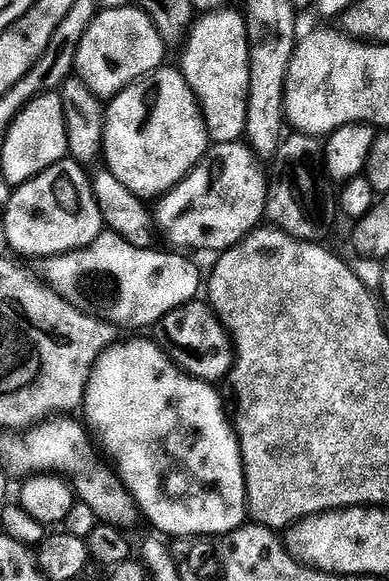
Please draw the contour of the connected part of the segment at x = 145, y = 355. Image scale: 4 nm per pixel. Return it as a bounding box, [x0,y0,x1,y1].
[84,341,248,539]

